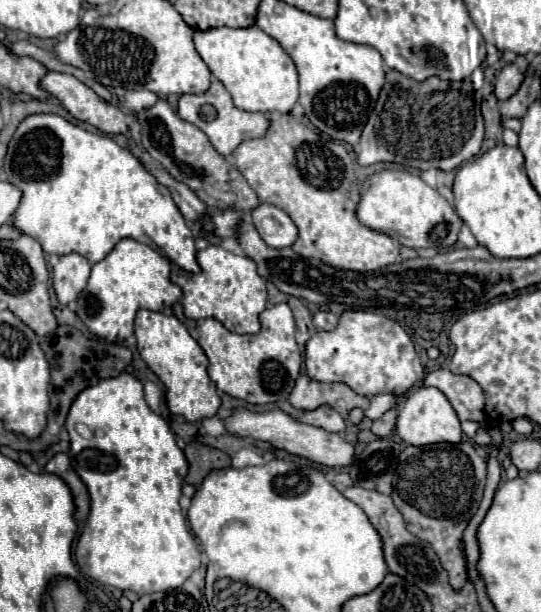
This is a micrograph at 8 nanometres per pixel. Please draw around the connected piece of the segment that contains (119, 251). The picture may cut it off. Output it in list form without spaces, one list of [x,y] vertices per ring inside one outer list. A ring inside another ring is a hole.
[[[121,239],[103,261],[91,267],[89,283],[77,299],[77,315],[97,337],[109,343],[125,341],[133,335],[133,319],[139,309],[165,311],[181,299],[183,293],[171,283],[169,273],[171,263],[155,249],[135,239]]]

